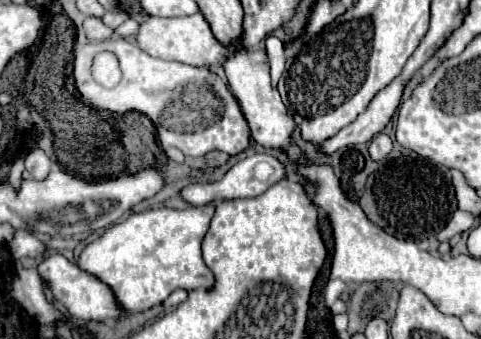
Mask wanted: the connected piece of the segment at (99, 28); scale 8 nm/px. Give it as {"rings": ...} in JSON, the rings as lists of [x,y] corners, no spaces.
{"rings":[[[89,16],[85,22],[83,22],[83,28],[85,28],[85,34],[89,40],[107,40],[113,36],[113,28],[105,26],[101,18],[95,18],[95,16]]]}

